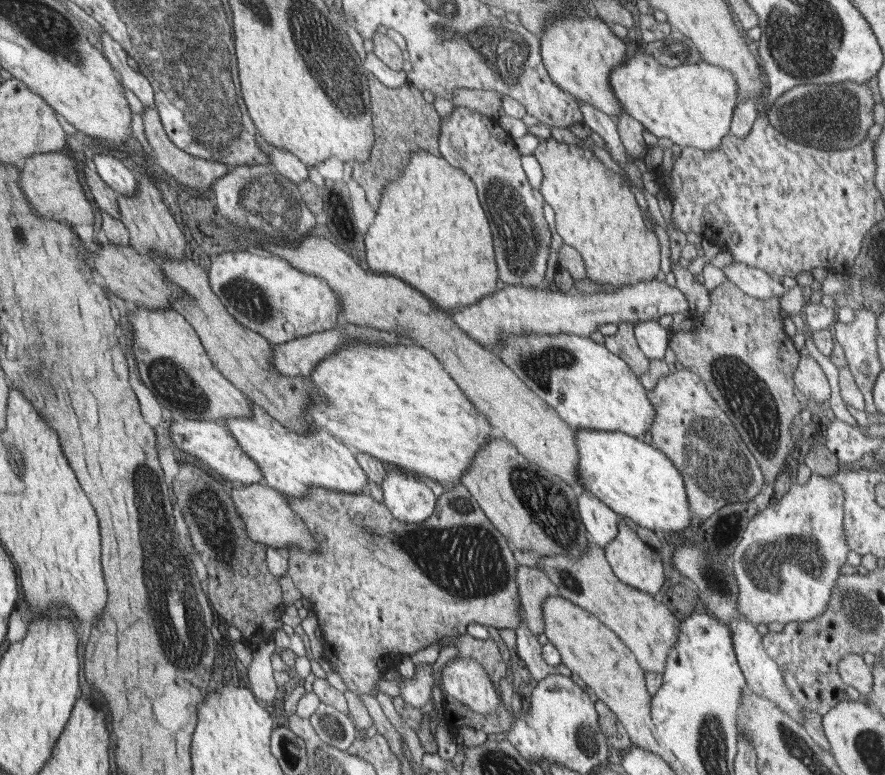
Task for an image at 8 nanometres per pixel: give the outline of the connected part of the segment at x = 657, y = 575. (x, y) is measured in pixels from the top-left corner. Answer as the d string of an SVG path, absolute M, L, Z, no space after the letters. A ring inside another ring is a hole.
M619 521L616 538L613 538L612 542L609 542L604 549L605 558L620 582L624 582L636 590L642 590L646 594L656 595L660 592L660 588L666 582L660 556L646 541L642 541L628 524Z

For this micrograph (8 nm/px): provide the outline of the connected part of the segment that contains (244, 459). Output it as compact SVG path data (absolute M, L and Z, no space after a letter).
M174 418L169 428L169 435L175 448L194 456L196 460L202 460L210 470L214 470L225 481L233 485L251 485L263 480L263 471L242 449L226 424L215 421Z

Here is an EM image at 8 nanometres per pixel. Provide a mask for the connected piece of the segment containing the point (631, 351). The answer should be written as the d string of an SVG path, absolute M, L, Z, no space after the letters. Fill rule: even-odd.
M626 321L618 323L617 326L617 333L605 336L604 346L612 354L616 354L616 357L626 362L632 372L640 378L644 372L649 370L650 362L637 343L634 332L635 323Z

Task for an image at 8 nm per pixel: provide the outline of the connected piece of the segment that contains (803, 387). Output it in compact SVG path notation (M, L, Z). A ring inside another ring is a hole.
M800 354L800 363L793 374L795 387L811 402L827 402L830 385L818 362L808 355Z

